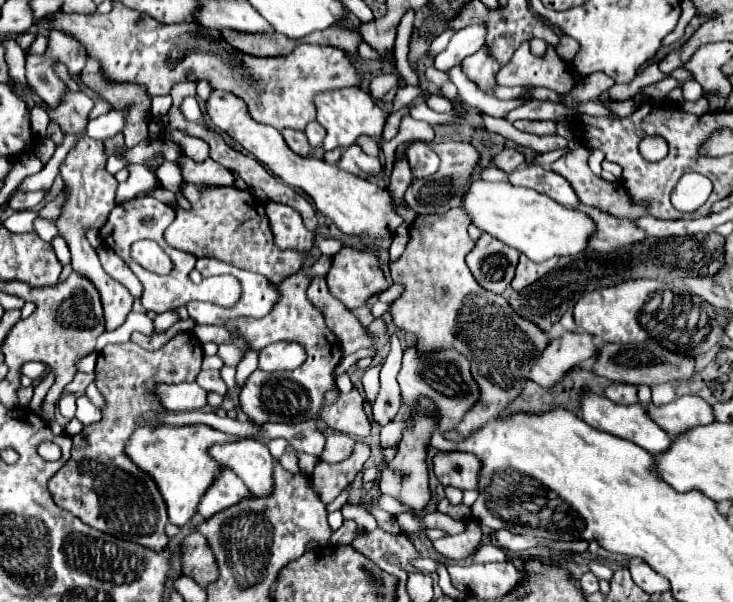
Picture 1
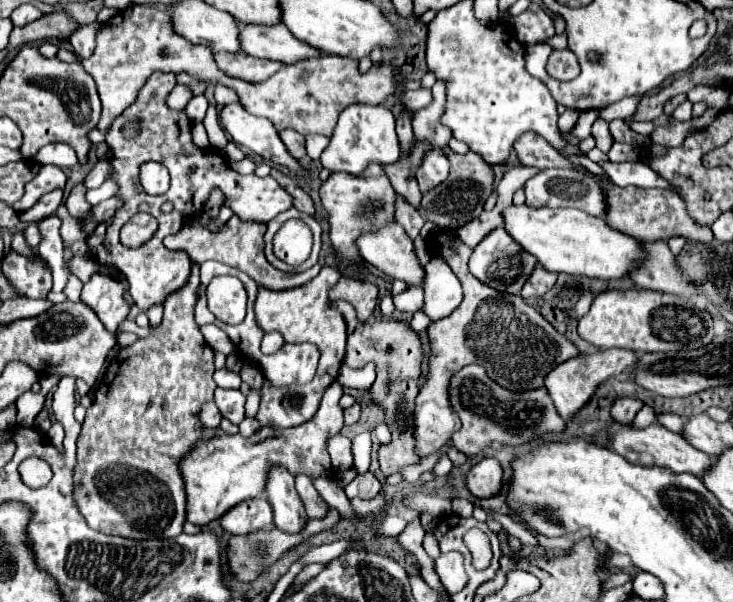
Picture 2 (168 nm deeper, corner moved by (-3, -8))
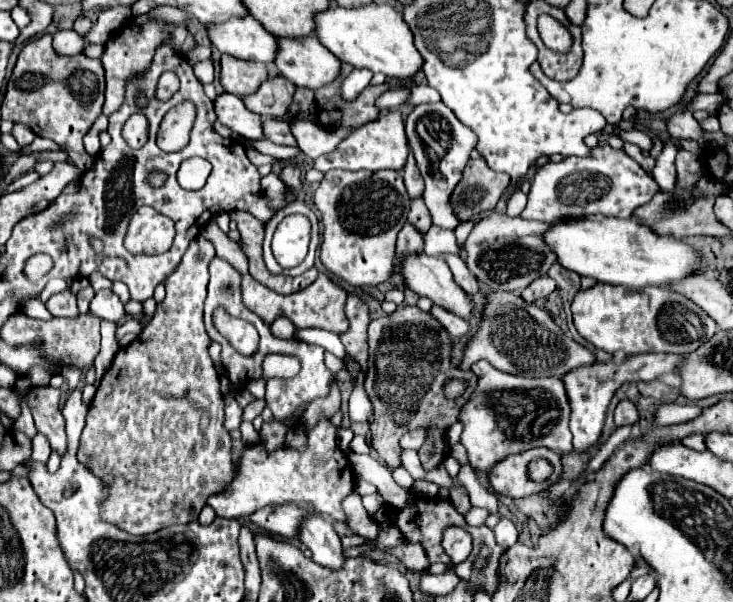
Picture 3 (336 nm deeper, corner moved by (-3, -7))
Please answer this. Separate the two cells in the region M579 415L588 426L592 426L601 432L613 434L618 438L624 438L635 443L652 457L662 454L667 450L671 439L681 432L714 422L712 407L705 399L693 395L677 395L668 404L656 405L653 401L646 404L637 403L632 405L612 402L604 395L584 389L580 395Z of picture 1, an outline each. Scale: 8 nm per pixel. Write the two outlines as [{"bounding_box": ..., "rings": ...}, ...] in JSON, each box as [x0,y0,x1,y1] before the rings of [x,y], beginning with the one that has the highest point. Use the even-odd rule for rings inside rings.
[{"bounding_box":[579,389,672,458],"rings":[[[584,389],[580,395],[579,415],[588,426],[592,426],[601,432],[607,432],[607,434],[613,434],[618,438],[629,440],[629,442],[635,443],[648,454],[652,454],[653,458],[667,450],[671,443],[672,437],[667,435],[667,432],[659,428],[659,425],[648,417],[648,414],[642,410],[642,403],[619,404],[612,402],[604,395],[595,394],[591,390]]]},{"bounding_box":[642,395,714,437],"rings":[[[677,395],[672,402],[662,405],[650,401],[642,404],[642,410],[670,437],[714,422],[712,407],[704,398],[693,395]]]}]

